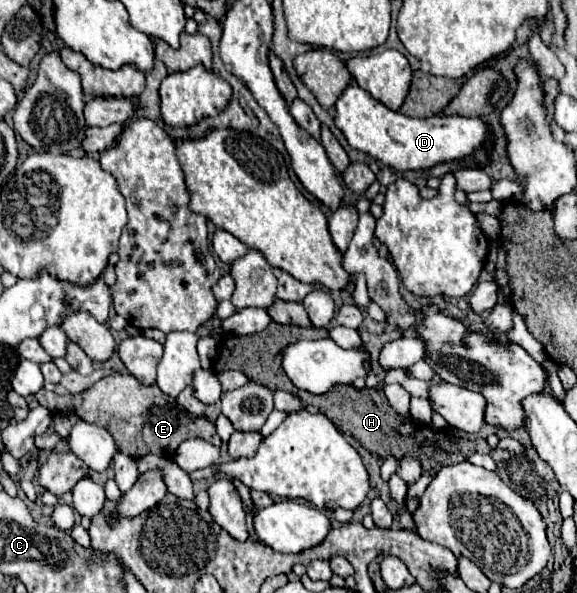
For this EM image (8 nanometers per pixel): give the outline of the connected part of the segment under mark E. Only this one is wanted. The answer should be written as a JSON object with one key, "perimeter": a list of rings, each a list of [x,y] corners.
{"perimeter":[[[110,375],[100,379],[96,385],[90,389],[78,393],[78,395],[66,395],[60,397],[52,391],[40,389],[36,395],[40,405],[48,407],[52,413],[54,411],[74,411],[80,419],[88,423],[96,423],[102,427],[108,427],[112,431],[118,451],[132,457],[140,459],[148,453],[172,459],[178,445],[186,439],[200,437],[210,443],[218,439],[218,445],[222,443],[220,437],[216,437],[216,427],[210,423],[206,417],[192,417],[188,411],[184,411],[176,399],[170,395],[164,395],[156,385],[142,385],[134,375]]]}

